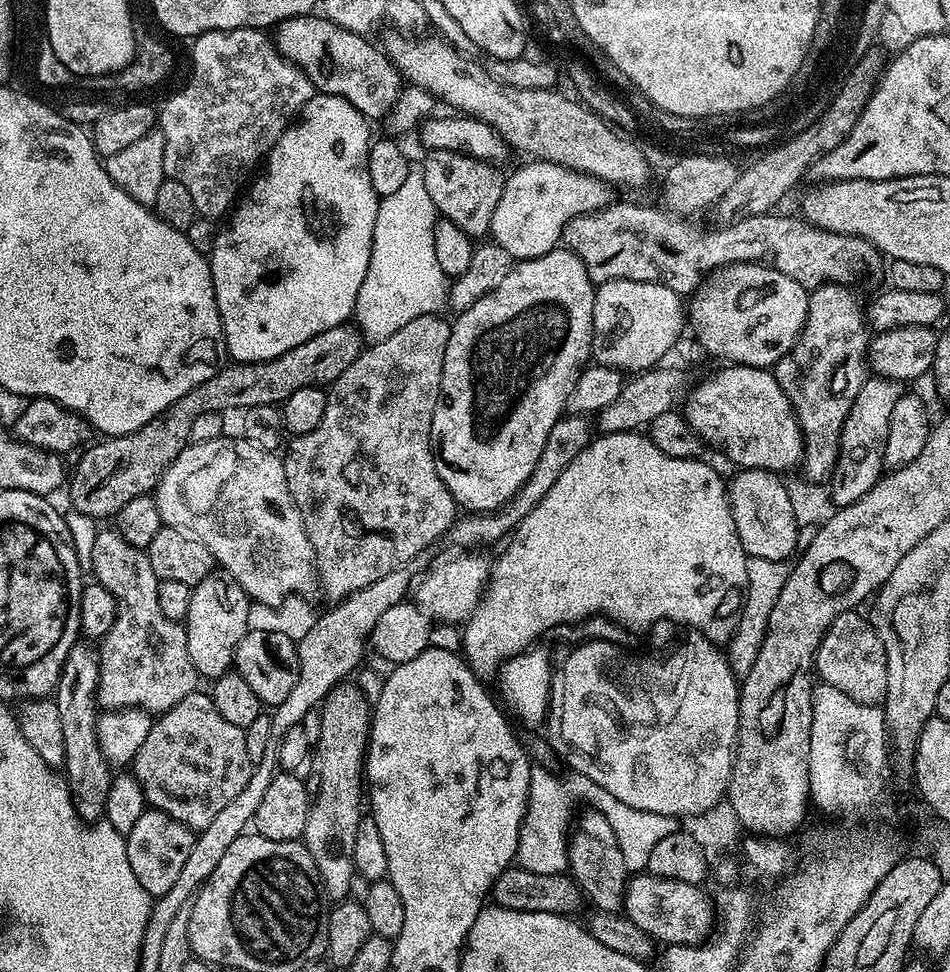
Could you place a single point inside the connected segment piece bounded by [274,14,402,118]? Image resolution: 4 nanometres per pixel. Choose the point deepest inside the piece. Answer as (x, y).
(338, 62)

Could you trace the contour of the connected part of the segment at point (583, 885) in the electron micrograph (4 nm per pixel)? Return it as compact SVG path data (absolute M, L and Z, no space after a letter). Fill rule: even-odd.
M592 808L581 819L577 819L578 832L573 831L569 837L568 863L569 871L585 897L597 911L620 912L624 906L626 887L630 879L630 871L626 860L627 853L621 850L620 837L613 829L612 823Z

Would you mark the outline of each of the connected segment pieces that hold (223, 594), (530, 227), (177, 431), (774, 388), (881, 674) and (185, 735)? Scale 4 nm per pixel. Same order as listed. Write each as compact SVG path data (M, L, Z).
M223 570L213 571L192 588L189 612L186 617L190 662L194 662L201 677L215 678L233 667L236 651L242 638L249 632L247 610L250 597L244 587Z
M533 159L504 181L502 198L494 210L491 239L511 254L513 261L536 260L561 243L564 225L576 216L599 212L610 203L609 185L597 176Z
M345 322L330 330L322 330L322 334L314 334L314 338L294 346L294 350L286 350L286 354L273 360L253 364L225 363L214 378L196 384L194 390L174 400L170 407L138 431L107 437L102 443L90 447L76 466L74 480L68 484L71 509L95 520L113 517L131 499L149 495L155 489L165 468L188 447L192 439L190 426L194 426L198 414L224 414L227 408L243 410L267 404L280 406L290 394L306 386L331 386L360 357L365 347L366 341L359 327Z
M746 364L724 366L721 372L714 373L694 388L690 392L692 400L683 401L683 416L688 419L688 425L699 433L705 445L724 448L725 454L737 464L737 469L765 468L768 472L784 474L787 468L801 463L806 440L800 431L800 423L796 421L796 409L769 369L749 368Z
M853 610L834 618L815 654L814 672L823 683L844 692L850 699L879 705L888 689L888 651L879 627L858 613Z
M203 690L190 693L169 712L155 717L142 748L130 764L137 782L142 786L145 801L155 811L165 812L170 818L193 830L210 826L215 816L230 802L234 802L234 798L238 798L242 790L246 790L246 782L250 782L253 767L250 754L246 750L244 729L226 722L226 718L218 714L218 706L214 706L211 695Z

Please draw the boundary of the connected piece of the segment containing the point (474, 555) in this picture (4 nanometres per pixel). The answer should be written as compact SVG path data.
M460 550L449 560L440 560L424 577L419 577L414 588L414 600L433 621L444 624L463 625L472 619L474 610L480 605L480 597L490 579L490 560L479 556L476 550Z

